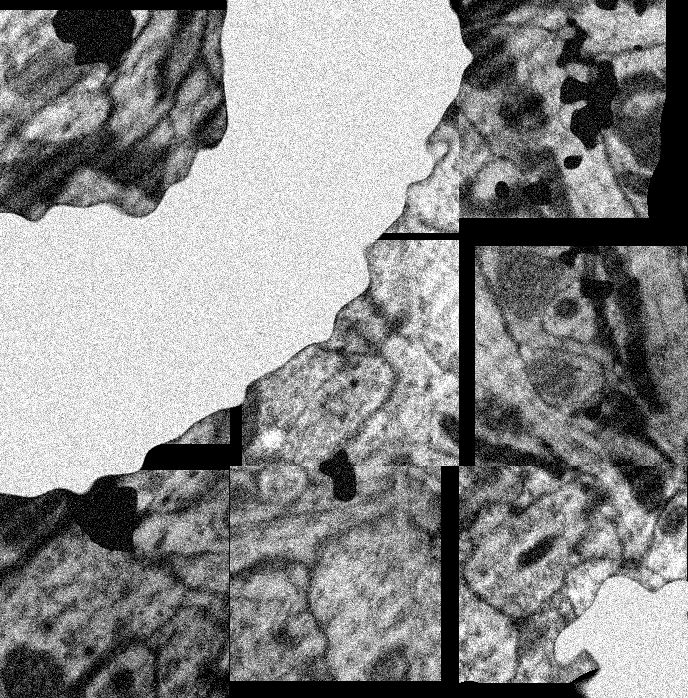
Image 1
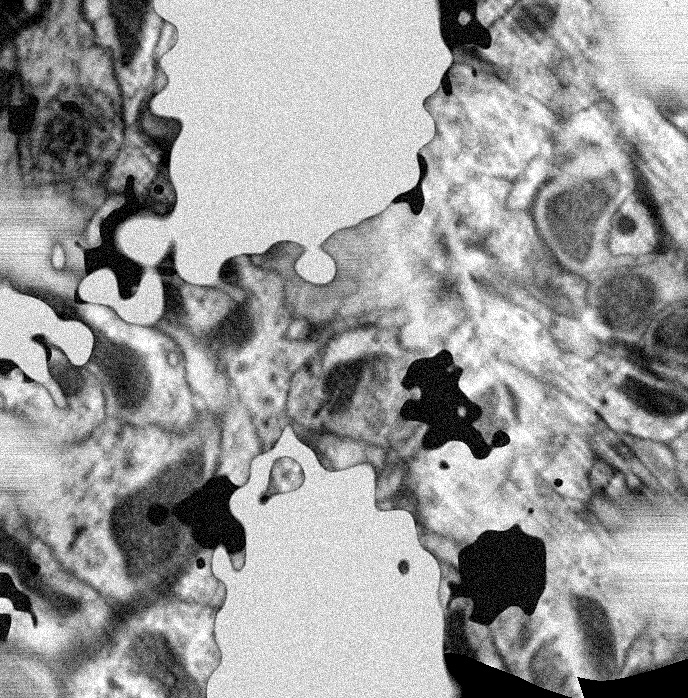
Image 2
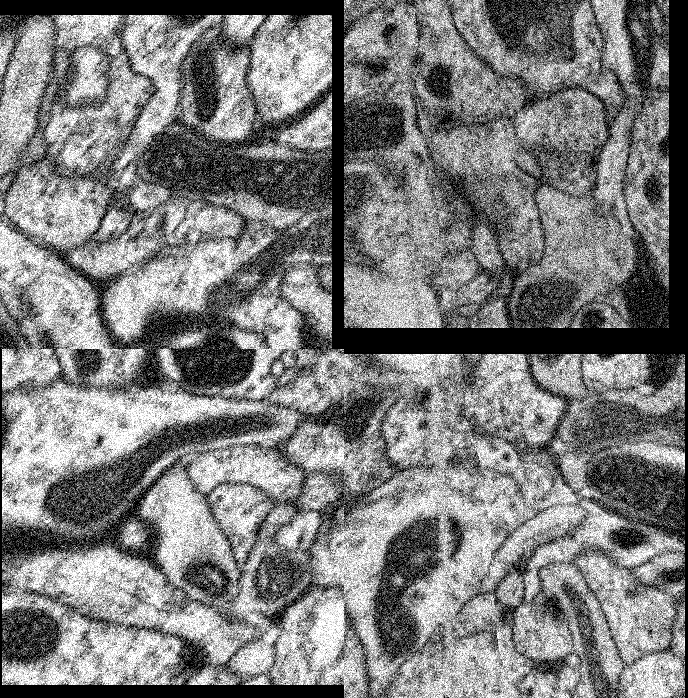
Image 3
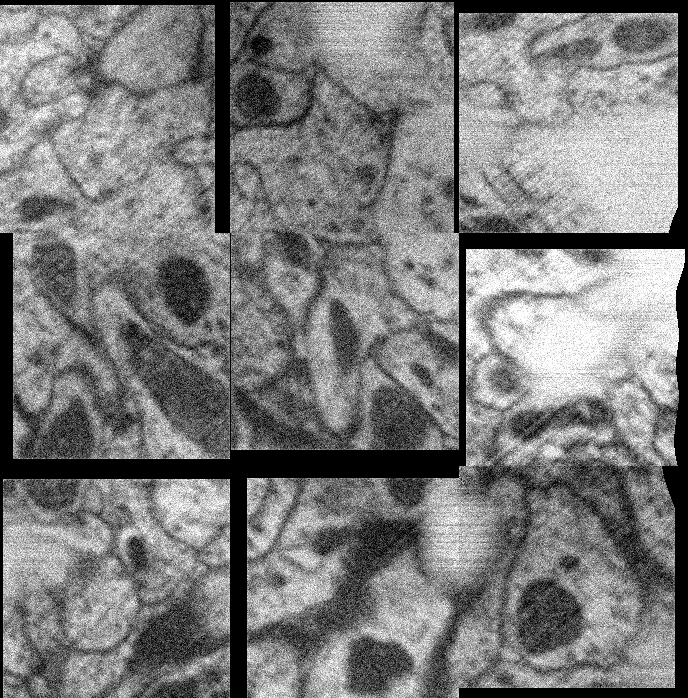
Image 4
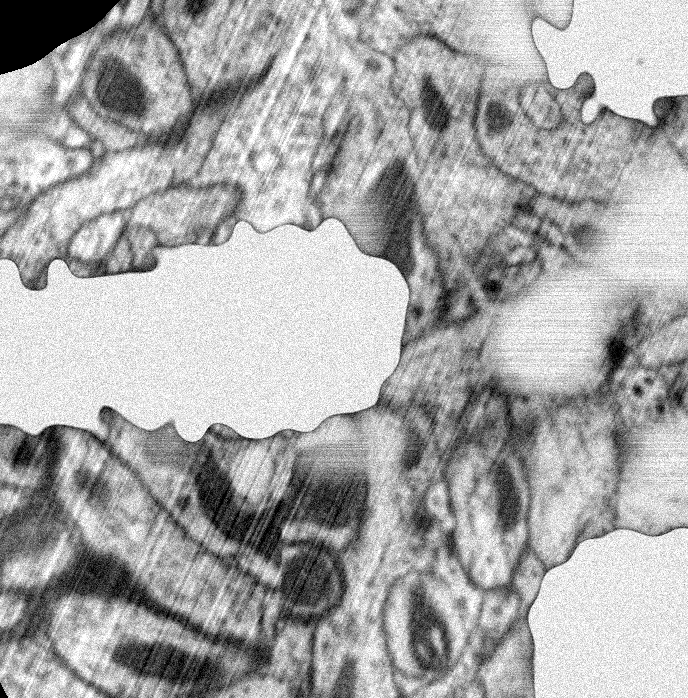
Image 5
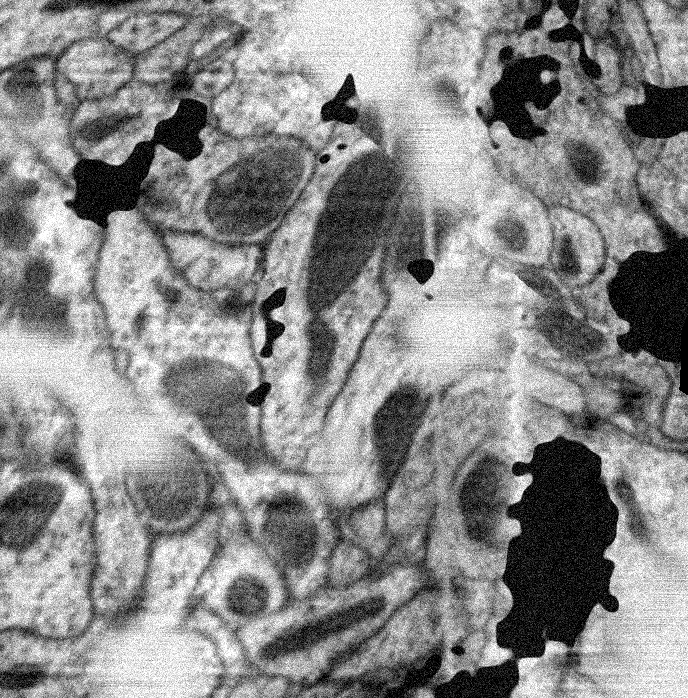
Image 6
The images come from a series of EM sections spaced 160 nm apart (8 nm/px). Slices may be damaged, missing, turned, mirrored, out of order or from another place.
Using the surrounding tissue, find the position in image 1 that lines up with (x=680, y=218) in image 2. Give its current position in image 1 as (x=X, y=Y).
(x=641, y=306)

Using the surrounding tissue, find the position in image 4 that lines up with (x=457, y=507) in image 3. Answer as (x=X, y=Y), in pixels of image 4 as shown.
(x=401, y=195)

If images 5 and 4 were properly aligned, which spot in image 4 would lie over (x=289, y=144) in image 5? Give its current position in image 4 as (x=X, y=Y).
(x=31, y=314)

